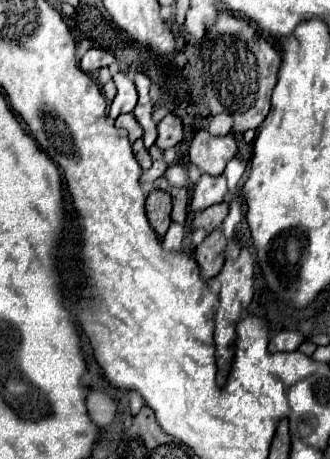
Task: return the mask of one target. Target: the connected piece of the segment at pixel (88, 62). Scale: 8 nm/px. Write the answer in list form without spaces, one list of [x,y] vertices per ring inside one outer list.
[[[90,48],[80,60],[80,68],[84,72],[94,72],[94,70],[100,70],[100,68],[112,66],[112,64],[114,64],[114,56],[102,48]]]

